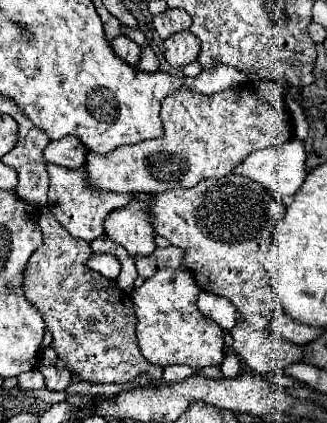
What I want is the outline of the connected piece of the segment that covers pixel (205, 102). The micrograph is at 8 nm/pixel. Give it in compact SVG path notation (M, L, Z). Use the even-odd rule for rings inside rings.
M248 84L202 96L186 90L162 102L164 138L120 146L114 154L86 156L86 184L98 192L164 192L196 186L204 178L228 176L252 152L278 146L292 138L292 120L286 108L276 110L254 98Z

